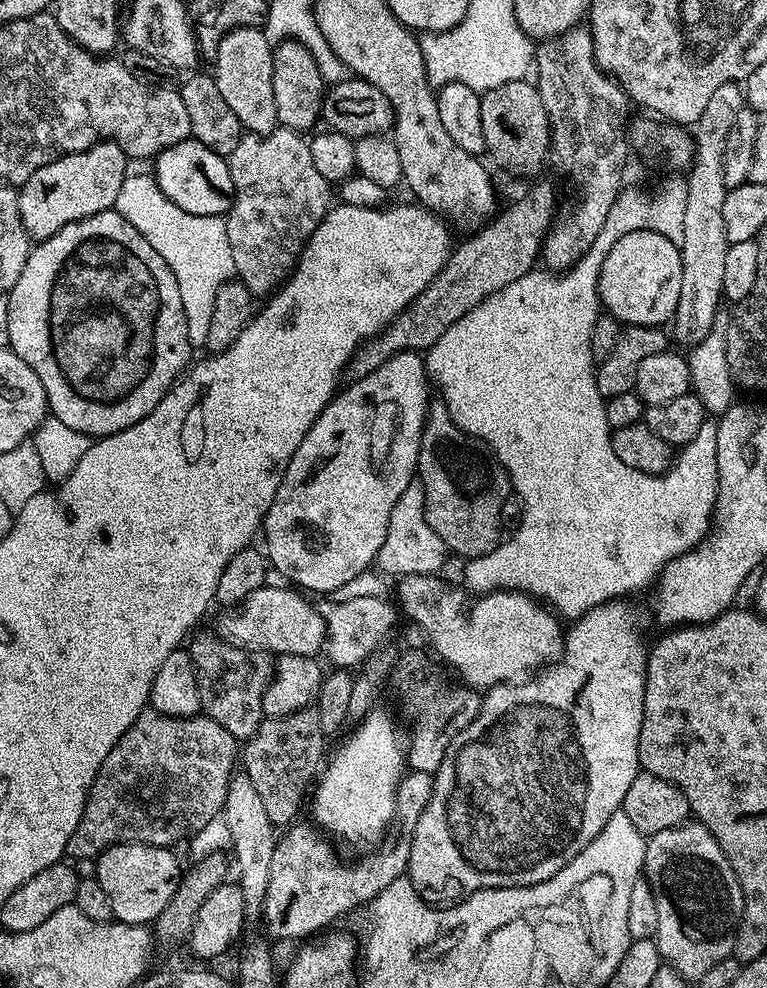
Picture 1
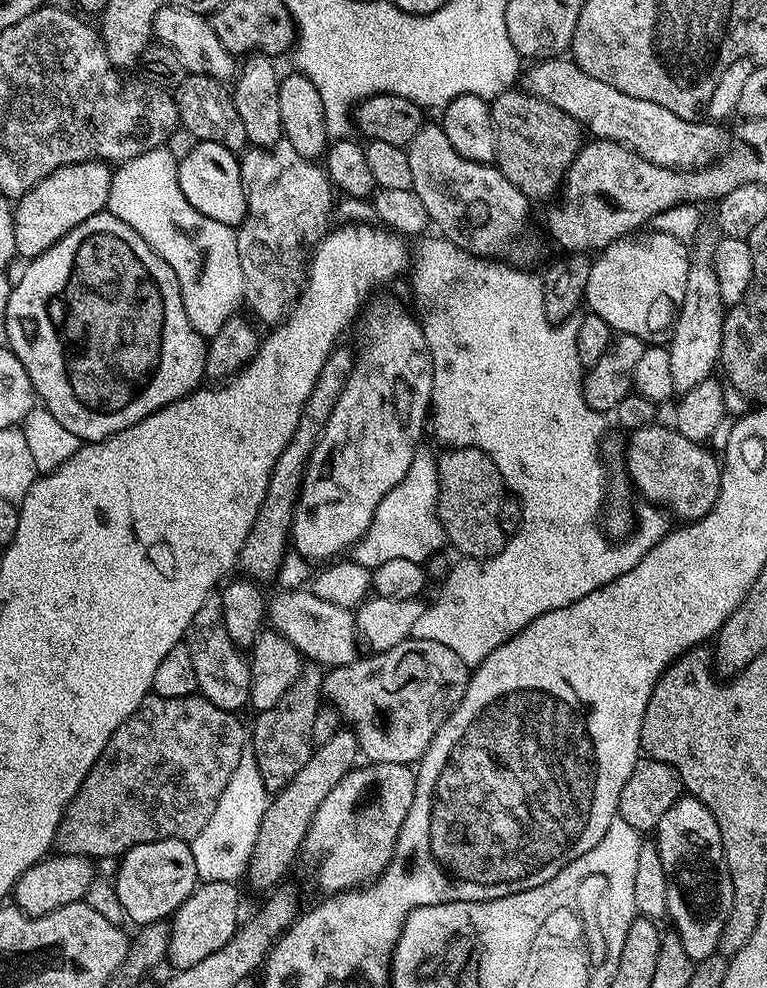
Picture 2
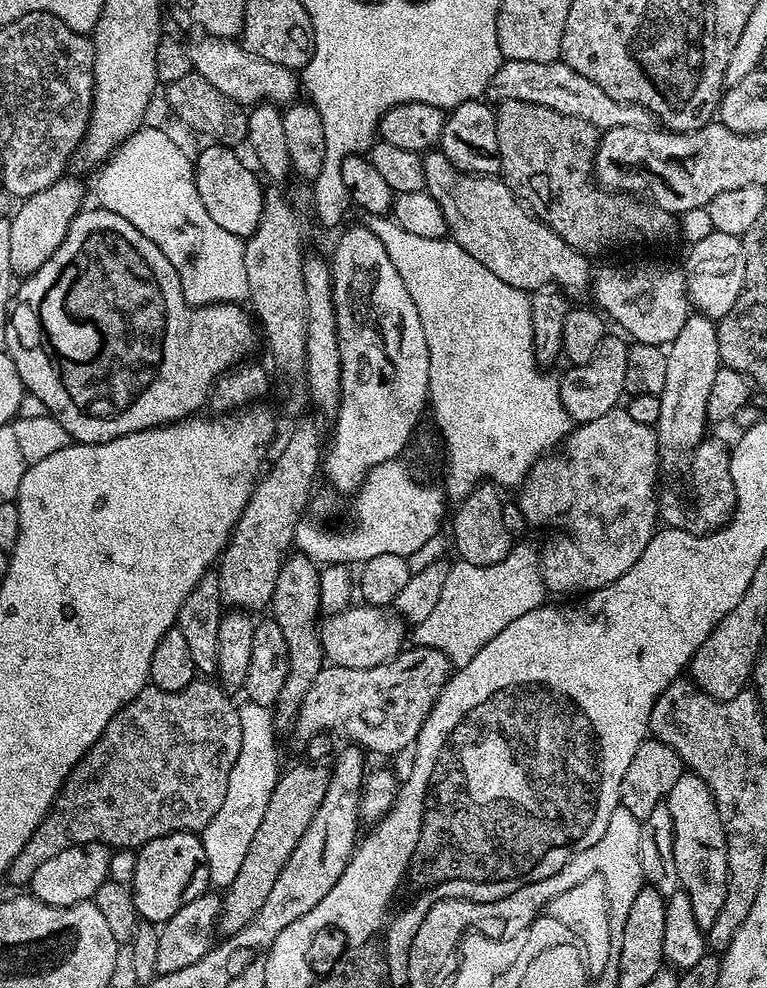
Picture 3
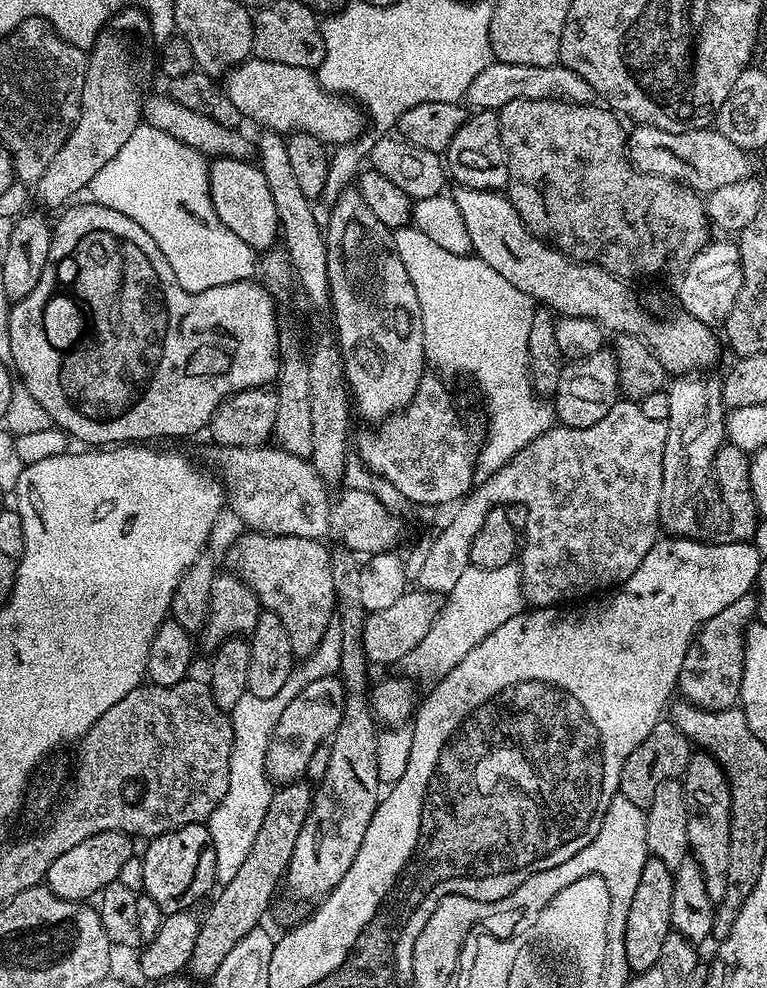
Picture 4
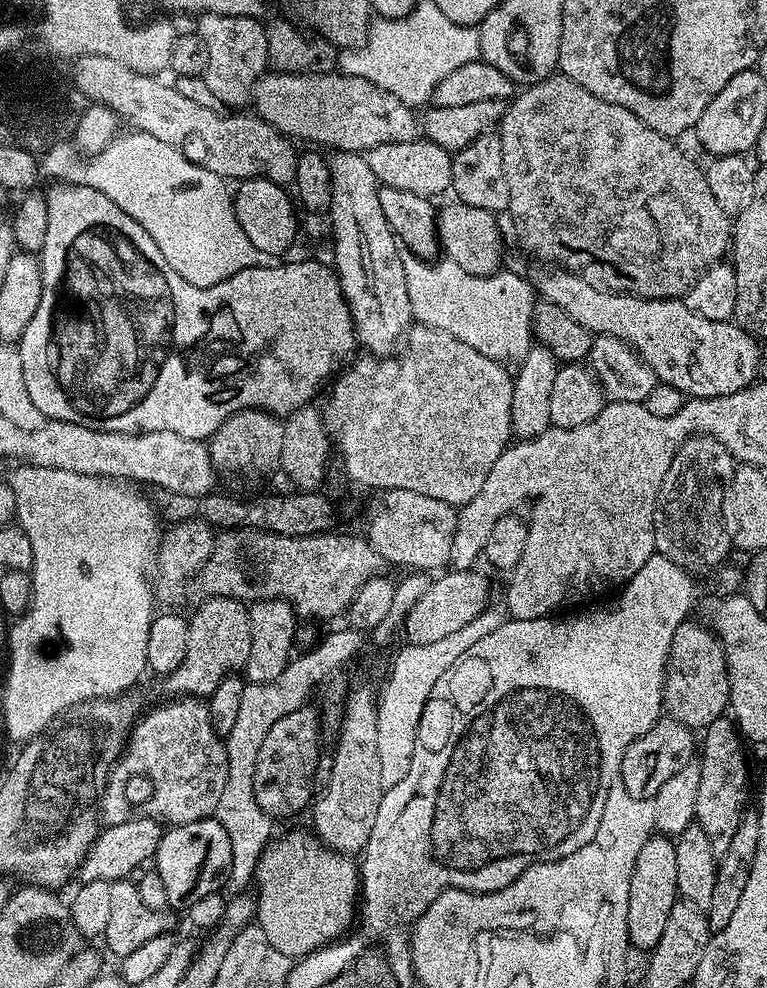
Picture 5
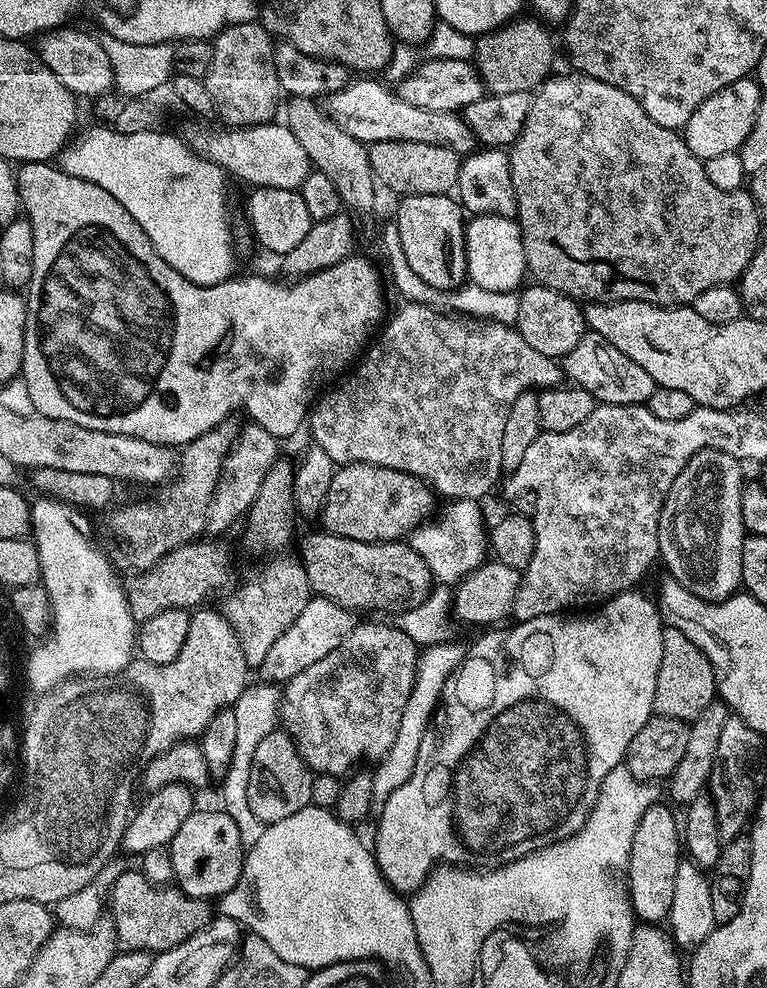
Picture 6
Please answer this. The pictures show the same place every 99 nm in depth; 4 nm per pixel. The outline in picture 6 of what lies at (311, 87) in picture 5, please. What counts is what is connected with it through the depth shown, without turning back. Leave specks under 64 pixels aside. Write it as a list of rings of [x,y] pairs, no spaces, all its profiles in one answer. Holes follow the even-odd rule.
[[[356,78],[345,88],[330,94],[323,101],[326,115],[338,126],[346,130],[350,138],[358,138],[365,146],[374,142],[401,140],[402,142],[426,142],[446,146],[458,154],[467,154],[477,147],[478,141],[466,126],[463,115],[455,112],[435,112],[410,106],[400,97],[399,91],[387,88],[387,83],[379,84],[376,78]]]

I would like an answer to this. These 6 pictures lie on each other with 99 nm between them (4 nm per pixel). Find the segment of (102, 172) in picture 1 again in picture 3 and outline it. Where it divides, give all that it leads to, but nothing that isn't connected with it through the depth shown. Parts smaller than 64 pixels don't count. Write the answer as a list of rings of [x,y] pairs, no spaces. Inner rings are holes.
[[[61,178],[58,182],[54,182],[54,186],[27,197],[21,203],[24,205],[17,210],[16,217],[11,217],[10,220],[10,266],[12,267],[13,277],[27,278],[33,276],[56,253],[58,246],[62,246],[62,242],[66,238],[68,227],[71,226],[73,218],[75,218],[77,212],[81,211],[83,204],[80,203],[83,200],[83,186],[76,180]]]

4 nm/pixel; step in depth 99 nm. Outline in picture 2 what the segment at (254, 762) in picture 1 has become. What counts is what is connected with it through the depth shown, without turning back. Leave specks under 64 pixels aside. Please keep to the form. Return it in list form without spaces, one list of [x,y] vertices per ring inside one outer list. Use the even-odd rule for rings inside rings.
[[[311,662],[305,663],[300,670],[300,679],[278,698],[274,706],[265,712],[256,712],[256,721],[250,724],[250,749],[257,759],[258,770],[261,771],[262,780],[269,793],[275,794],[282,791],[310,762],[312,757],[314,734],[314,714],[318,714],[322,703],[322,693],[324,690],[324,672],[321,665]]]

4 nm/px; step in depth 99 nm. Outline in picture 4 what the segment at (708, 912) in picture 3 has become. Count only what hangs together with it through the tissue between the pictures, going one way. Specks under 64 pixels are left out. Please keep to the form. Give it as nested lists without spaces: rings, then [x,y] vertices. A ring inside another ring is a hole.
[[[700,750],[688,763],[688,771],[682,777],[682,783],[688,803],[688,846],[704,875],[706,894],[710,894],[715,902],[722,898],[722,894],[726,894],[726,858],[730,858],[732,803],[728,779],[716,758]]]

